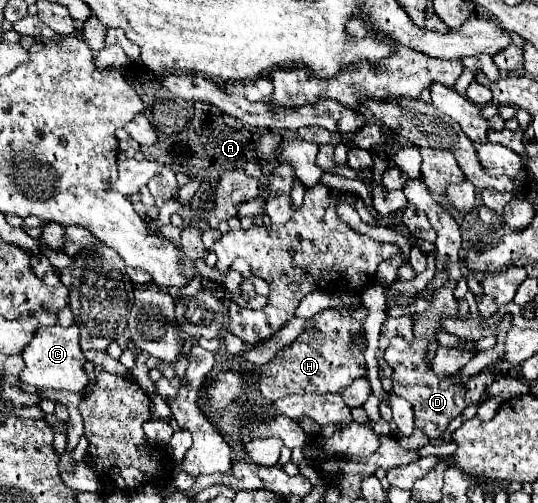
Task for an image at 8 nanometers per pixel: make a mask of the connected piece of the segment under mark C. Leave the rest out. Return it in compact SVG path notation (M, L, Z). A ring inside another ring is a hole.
M58 325L38 327L38 333L22 351L22 357L26 369L20 373L20 381L36 389L64 389L78 393L88 385L88 375L84 371L86 357L80 349L80 335L76 325L70 325L68 329L62 329Z

